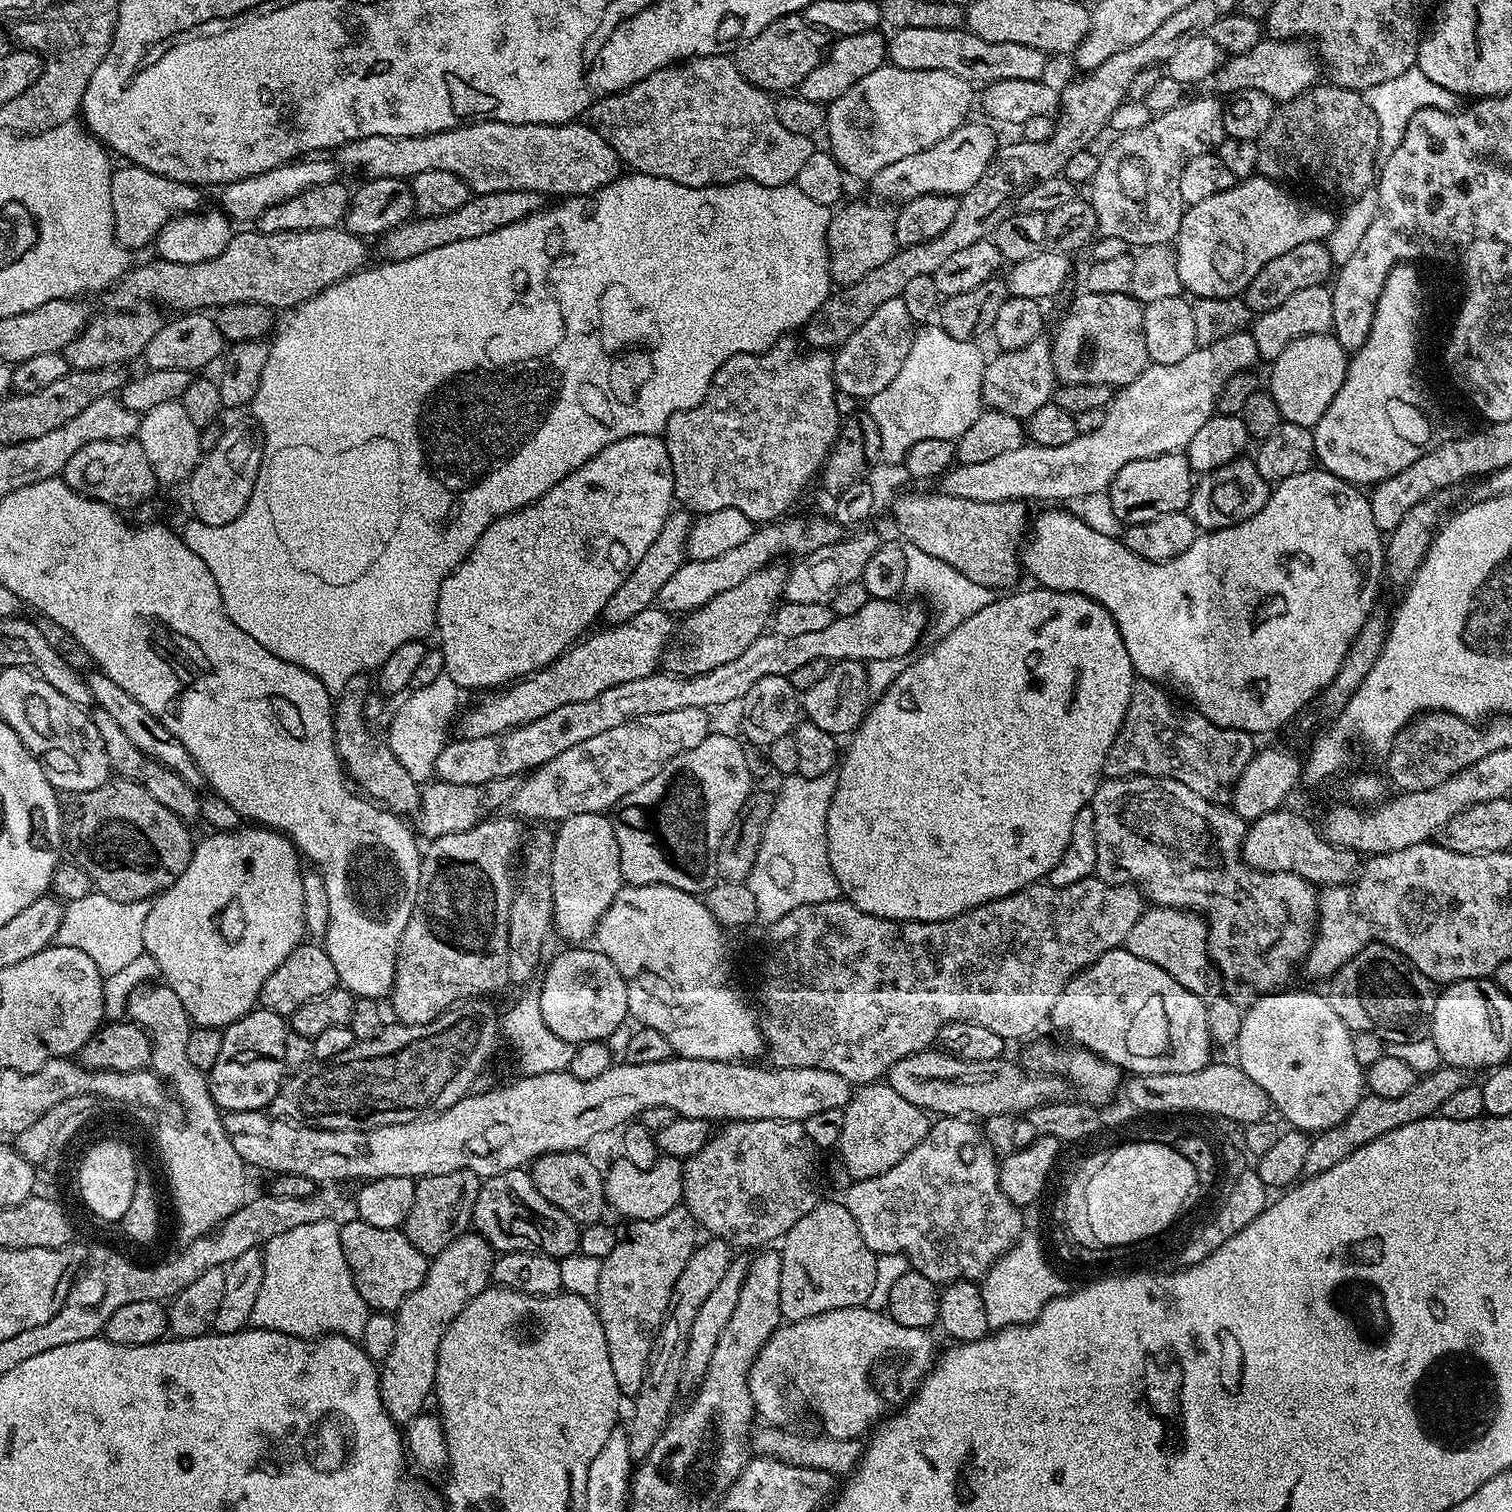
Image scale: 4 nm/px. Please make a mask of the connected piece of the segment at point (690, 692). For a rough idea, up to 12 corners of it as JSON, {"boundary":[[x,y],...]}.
{"boundary":[[869,599],[706,674],[657,670],[490,738],[449,739],[435,779],[523,777],[646,714],[743,701],[805,662],[898,660],[923,603]]}

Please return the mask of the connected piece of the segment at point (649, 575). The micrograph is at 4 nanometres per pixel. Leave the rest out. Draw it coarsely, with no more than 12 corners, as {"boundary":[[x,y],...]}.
{"boundary":[[674,510],[642,562],[610,594],[609,625],[656,604],[685,562],[693,513]]}

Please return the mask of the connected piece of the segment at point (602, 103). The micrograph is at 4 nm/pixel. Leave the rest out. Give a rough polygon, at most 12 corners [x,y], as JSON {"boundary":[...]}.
{"boundary":[[694,56],[597,100],[629,169],[791,184],[813,137],[735,59]]}

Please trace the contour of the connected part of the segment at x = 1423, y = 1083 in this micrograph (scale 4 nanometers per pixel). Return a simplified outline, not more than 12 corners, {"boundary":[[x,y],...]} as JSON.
{"boundary":[[1465,1069],[1421,1075],[1410,1094],[1365,1093],[1309,1141],[1304,1176],[1325,1173],[1398,1126],[1437,1115]]}

